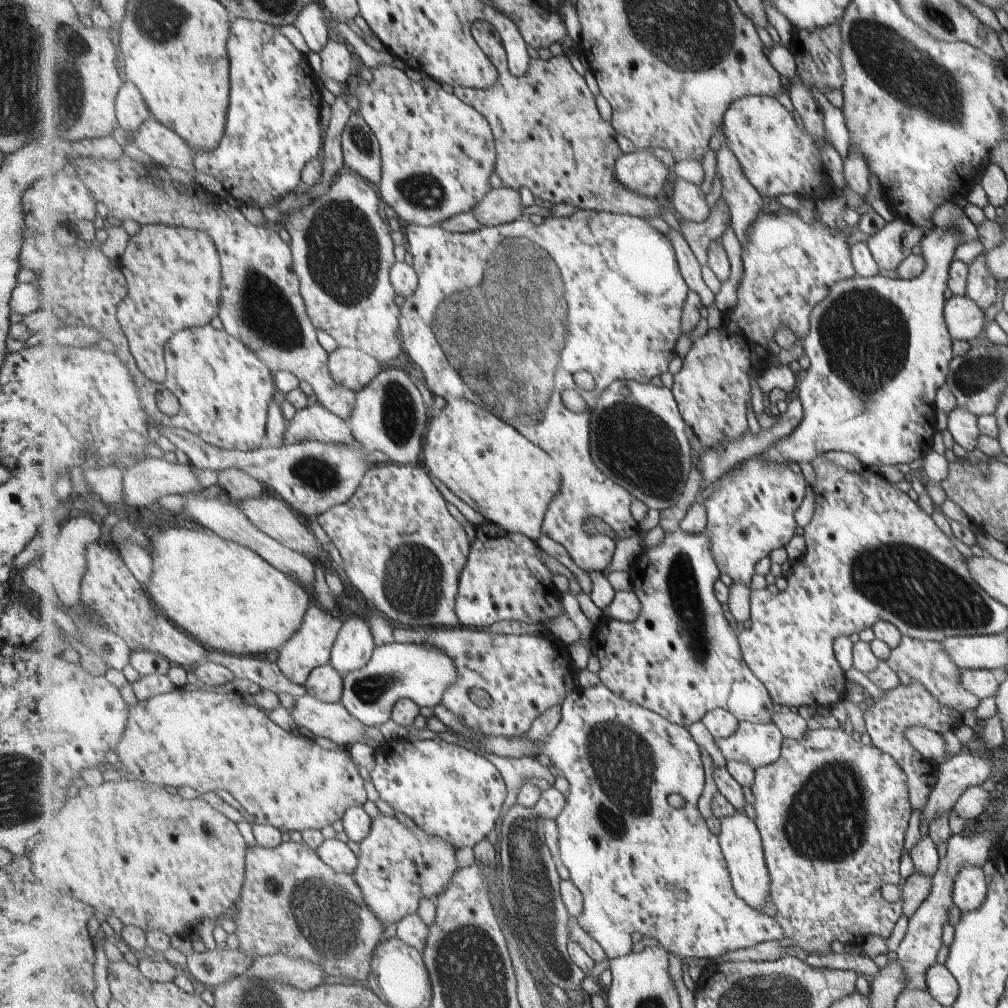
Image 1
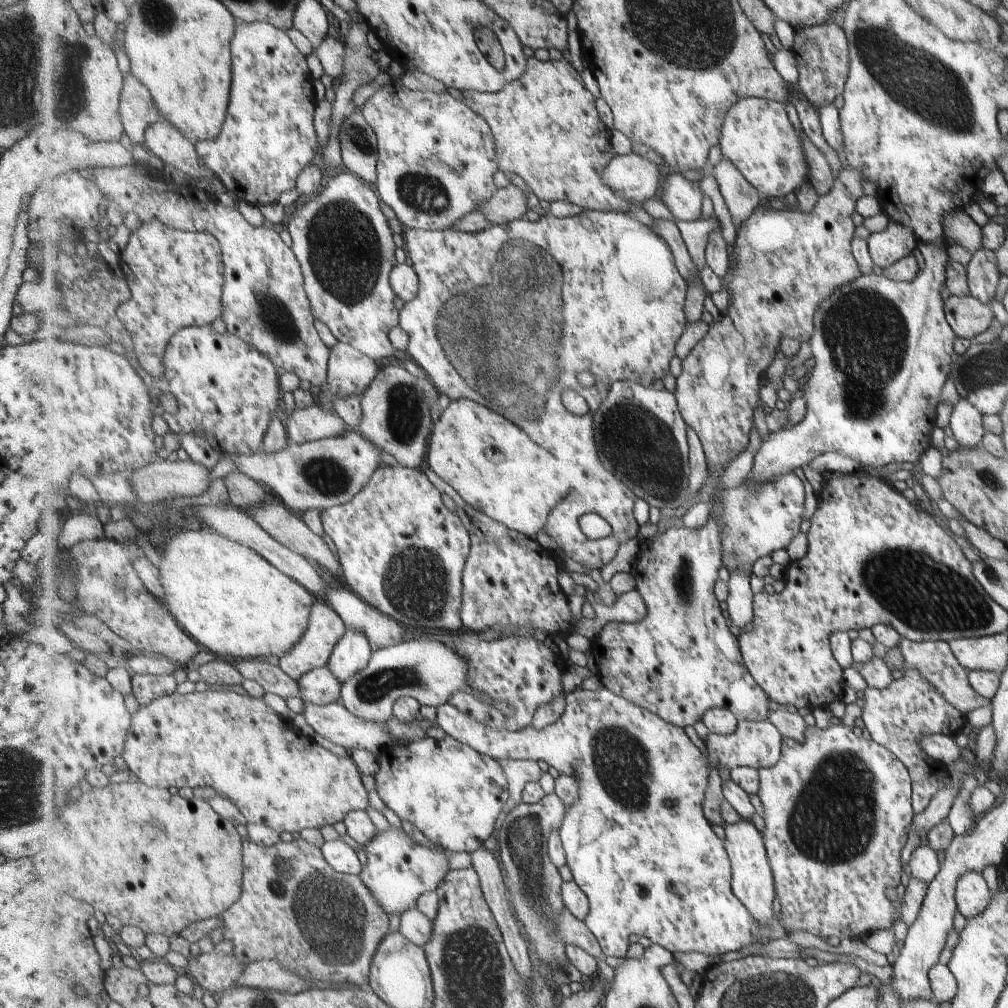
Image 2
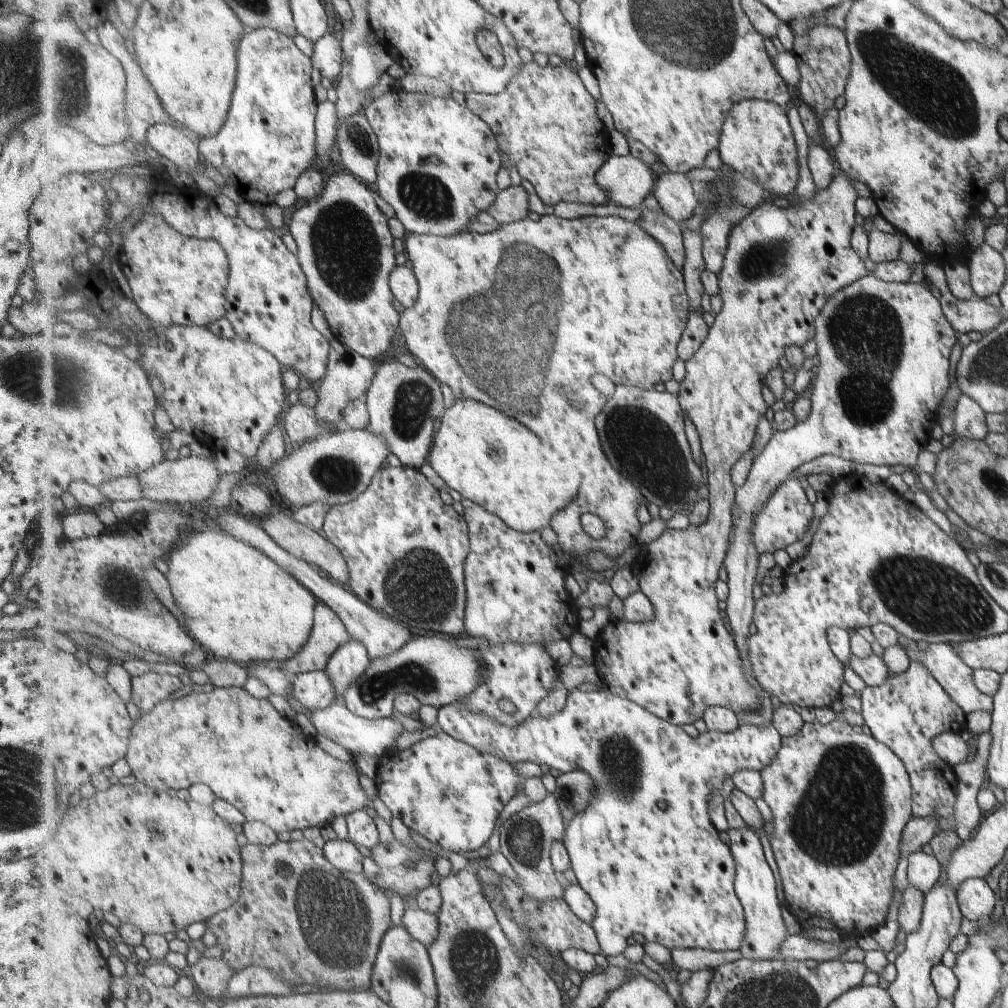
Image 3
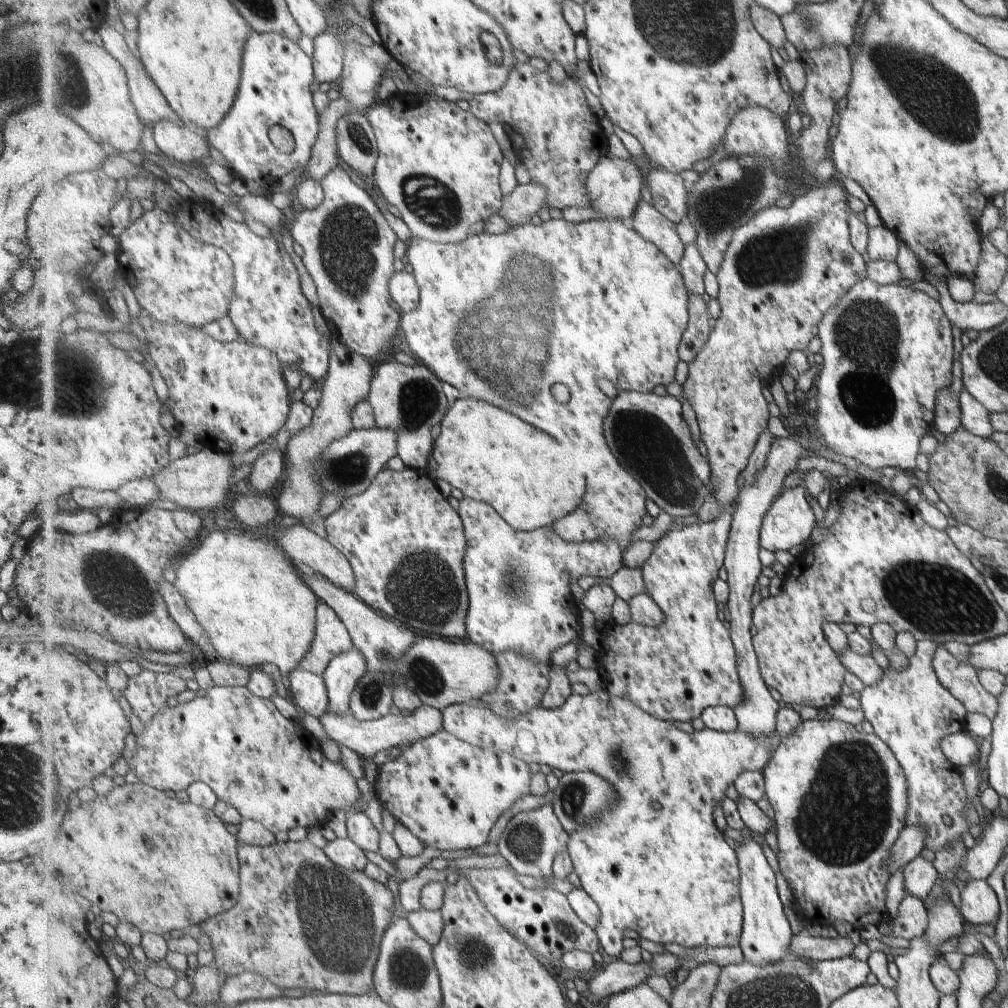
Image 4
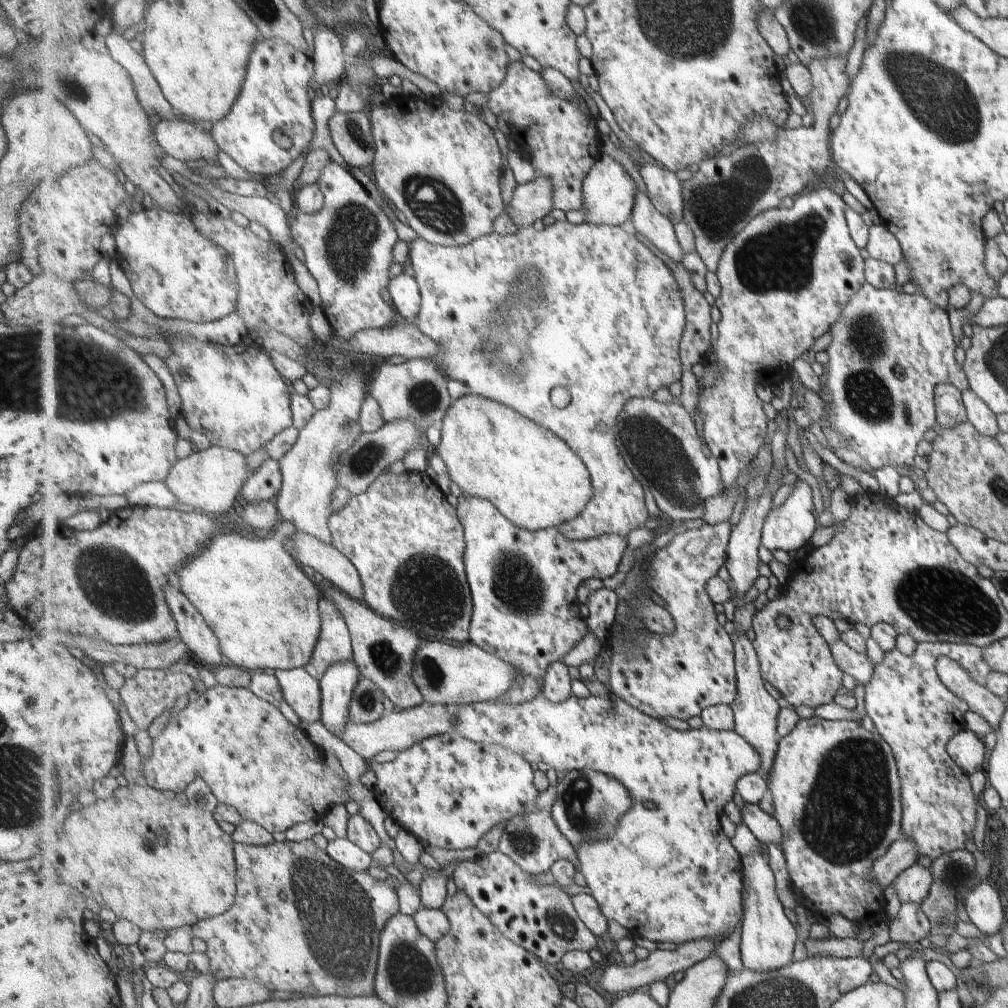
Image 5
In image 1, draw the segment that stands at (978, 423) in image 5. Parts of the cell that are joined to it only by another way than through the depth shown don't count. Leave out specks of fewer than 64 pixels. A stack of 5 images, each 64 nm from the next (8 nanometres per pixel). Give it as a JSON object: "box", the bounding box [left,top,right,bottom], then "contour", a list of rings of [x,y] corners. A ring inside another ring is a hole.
{"box":[946,406,979,455],"contour":[[[957,406],[946,415],[946,430],[951,435],[953,443],[961,447],[965,455],[976,453],[976,439],[979,436],[976,428],[976,418]]]}

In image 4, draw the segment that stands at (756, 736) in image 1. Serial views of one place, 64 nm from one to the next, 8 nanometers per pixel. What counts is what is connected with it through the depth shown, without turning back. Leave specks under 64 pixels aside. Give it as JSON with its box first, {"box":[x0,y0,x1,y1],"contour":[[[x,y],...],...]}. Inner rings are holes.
{"box":[442,691,781,956],"contour":[[[608,691],[593,692],[585,696],[572,694],[561,708],[549,710],[543,708],[540,703],[535,708],[531,708],[527,714],[517,714],[515,720],[509,720],[501,714],[497,714],[493,708],[487,708],[482,701],[478,703],[459,703],[448,706],[442,710],[444,729],[459,737],[465,742],[471,743],[485,750],[491,751],[501,750],[501,752],[509,752],[527,763],[540,764],[544,769],[555,768],[563,773],[571,771],[591,771],[597,772],[599,776],[607,778],[615,786],[615,792],[619,794],[619,800],[615,800],[611,804],[611,808],[607,812],[601,814],[601,818],[593,820],[591,824],[579,828],[577,832],[573,832],[569,837],[569,851],[572,856],[575,871],[578,875],[582,887],[593,897],[593,900],[599,904],[601,910],[601,922],[597,926],[599,940],[603,950],[609,956],[617,956],[623,954],[625,946],[625,932],[634,930],[643,939],[649,939],[659,944],[678,944],[684,947],[719,947],[719,946],[737,946],[740,944],[741,934],[744,924],[744,906],[741,897],[741,870],[739,866],[738,854],[727,844],[723,831],[717,828],[715,818],[713,818],[713,810],[717,804],[727,796],[727,788],[729,784],[734,785],[735,781],[744,772],[763,771],[770,763],[776,748],[781,742],[781,737],[763,736],[763,738],[755,738],[747,732],[739,730],[731,730],[725,732],[723,730],[713,730],[705,726],[701,730],[694,730],[692,733],[679,730],[675,724],[666,720],[661,720],[656,716],[647,714],[639,705],[633,704],[625,697],[611,695]]]}

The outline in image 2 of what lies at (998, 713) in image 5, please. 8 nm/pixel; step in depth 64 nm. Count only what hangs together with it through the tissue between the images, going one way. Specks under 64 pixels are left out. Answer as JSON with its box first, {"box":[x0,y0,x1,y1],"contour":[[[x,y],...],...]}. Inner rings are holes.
{"box":[897,638,989,716],"contour":[[[901,638],[897,645],[898,652],[902,657],[903,671],[912,669],[916,671],[927,683],[952,707],[958,710],[963,716],[983,707],[989,703],[986,699],[978,696],[967,683],[966,672],[950,652],[947,642],[922,641],[914,642]]]}

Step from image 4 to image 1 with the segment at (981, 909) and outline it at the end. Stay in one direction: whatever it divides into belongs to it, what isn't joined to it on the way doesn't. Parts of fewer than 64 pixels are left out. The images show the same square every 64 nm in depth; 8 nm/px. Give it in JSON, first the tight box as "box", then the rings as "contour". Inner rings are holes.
{"box":[950,866,985,911],"contour":[[[962,866],[952,881],[950,900],[961,911],[976,910],[985,899],[985,874],[981,866]]]}

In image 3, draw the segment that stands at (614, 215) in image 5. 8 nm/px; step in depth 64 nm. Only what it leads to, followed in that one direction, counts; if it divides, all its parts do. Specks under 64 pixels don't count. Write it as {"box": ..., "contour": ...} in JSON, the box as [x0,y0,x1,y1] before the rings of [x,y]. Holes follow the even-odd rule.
{"box":[595,156,657,209],"contour":[[[611,156],[607,163],[599,168],[595,174],[595,182],[599,184],[599,188],[607,194],[609,202],[613,202],[617,206],[626,209],[633,209],[642,207],[643,200],[654,192],[655,178],[657,175],[648,166],[647,163],[641,162],[635,156]]]}

